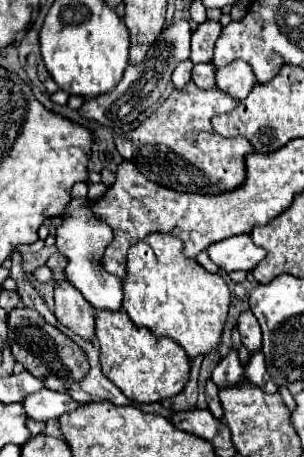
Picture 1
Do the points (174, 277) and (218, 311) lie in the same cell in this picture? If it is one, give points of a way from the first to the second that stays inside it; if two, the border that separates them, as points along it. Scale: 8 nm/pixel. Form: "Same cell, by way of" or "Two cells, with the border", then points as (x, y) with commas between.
Same cell, by way of (196, 294)

